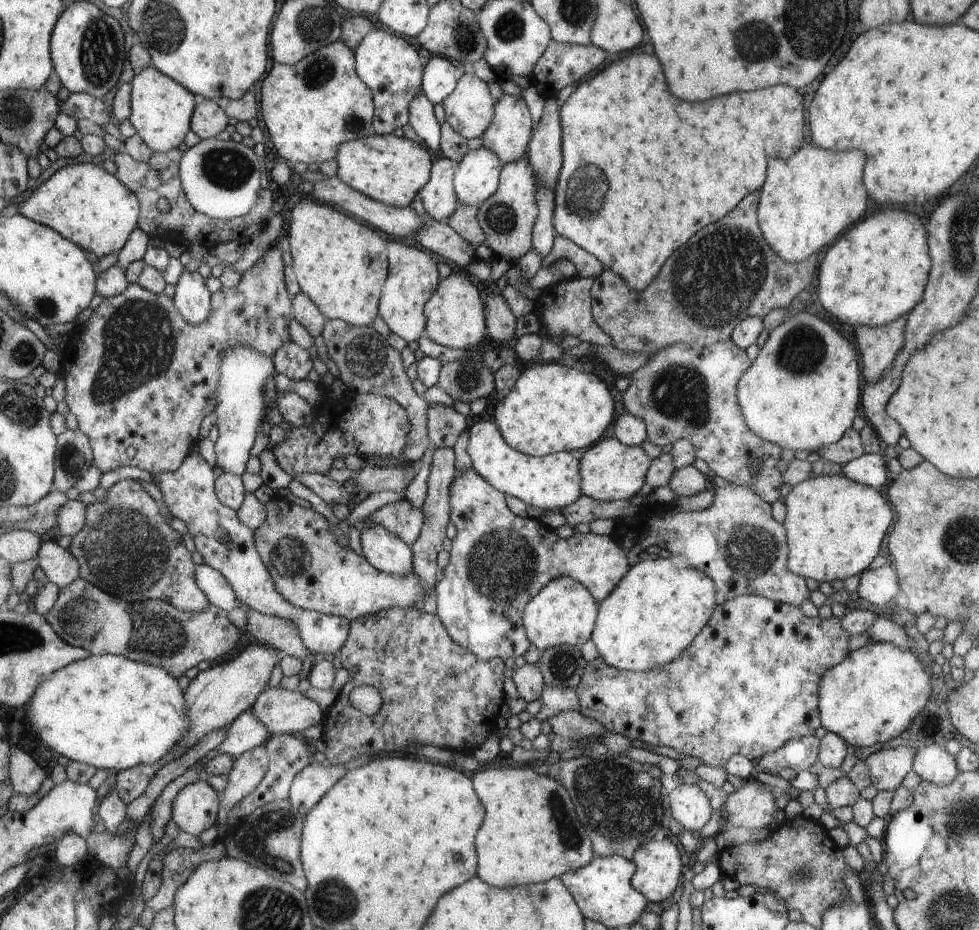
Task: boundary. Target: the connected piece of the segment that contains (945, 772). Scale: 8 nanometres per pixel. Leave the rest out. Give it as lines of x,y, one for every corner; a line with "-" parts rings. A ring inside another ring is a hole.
928,745
916,747
917,753
913,760
913,771
922,781
938,786
949,785
959,773
956,759
944,746

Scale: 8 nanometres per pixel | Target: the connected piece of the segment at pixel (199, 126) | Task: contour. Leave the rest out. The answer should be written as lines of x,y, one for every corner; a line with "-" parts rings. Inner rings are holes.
202,98
193,114
193,133
201,139
215,137
222,130
230,129
228,118
216,100

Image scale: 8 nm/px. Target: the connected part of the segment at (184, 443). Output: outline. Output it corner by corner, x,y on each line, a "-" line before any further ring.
282,236
270,244
268,249
253,264
253,266
243,272
241,281
232,289
224,289
214,292
211,295
211,311
209,317
203,323
190,324
181,312
177,310
176,301
164,293
153,293
145,289
137,282
130,283
124,292
113,297
106,297
98,308
92,313
89,320
76,325
73,330
66,335
67,341
62,347
62,361
60,375
65,382
65,402
69,411
77,418
78,426
91,442
93,450
93,464
102,474
111,470
116,470
121,466
136,466
146,472
154,473
160,471
177,471
181,467
184,459
190,454
190,449
197,446
200,439
199,430
204,416
210,412
210,396
212,396
212,406
217,404
217,388
221,382
221,360
223,354
237,343
252,346
259,353
262,352
270,357
277,351
277,348
284,347
286,343
292,341
289,335
289,324
294,320
293,297
285,284
285,264
282,261
280,241

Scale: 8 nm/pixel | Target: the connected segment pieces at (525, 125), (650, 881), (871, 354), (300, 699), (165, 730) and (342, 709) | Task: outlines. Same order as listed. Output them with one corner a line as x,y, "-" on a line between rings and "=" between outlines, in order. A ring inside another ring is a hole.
502,93
492,124
479,138
481,145
497,153
505,165
526,156
533,138
532,128
532,118
526,101
=
667,836
662,841
647,840
633,856
636,872
631,878
632,886
648,898
650,902
656,902
656,904
666,900
676,890
676,886
680,884
680,872
682,872
680,850
678,850
678,846
674,846
670,842
670,837
=
906,316
882,326
855,328
858,352
861,352
862,372
867,383
876,382
891,371
896,358
904,350
=
277,687
274,689
266,688
261,692
260,698
250,708
255,712
255,715
268,727
272,735
285,735
290,733
292,735
300,736
302,730
310,728
321,722
322,711
321,707
312,699
306,697
304,693
295,690
283,689
=
89,654
57,670
38,686
27,706
30,726
48,748
70,761
86,763
114,774
139,764
168,759
175,749
178,750
178,744
185,739
190,726
185,690
180,688
178,678
161,666
120,655
=
390,607
378,611
376,614
371,614
368,616
361,616
360,618
350,621
349,624
349,638
345,646
341,648
338,652
339,658
341,660
340,666
345,667
349,671
351,679
348,680
339,690
339,696
337,701
331,706
329,711
324,714
324,743
325,743
325,763
335,764
335,765
346,765
352,764
352,757
356,754
366,754
378,755
385,751
399,750
400,752
404,749
412,748
415,752
416,746
420,744
434,745
443,749
450,749
457,752
458,755
471,755
474,751
484,744
488,740
488,736
492,734
492,730
496,728
494,726
494,716
498,714
500,706
504,706
505,702
505,692
502,688
504,684
504,662
501,658
493,658
490,660
482,660
481,657
474,656
474,653
462,648
457,642
455,642
449,635
448,630
445,628
442,620
439,616
433,615
432,613
426,613
420,608
398,608
-
369,684
370,686
376,687
381,694
383,700
382,708
375,715
368,717
362,714
359,710
352,707
351,702
348,699
350,691
355,686
364,686

